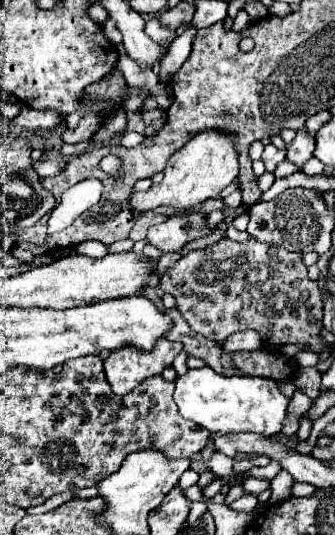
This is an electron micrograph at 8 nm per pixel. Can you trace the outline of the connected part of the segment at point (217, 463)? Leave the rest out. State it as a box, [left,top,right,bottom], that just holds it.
[210,451,234,479]

